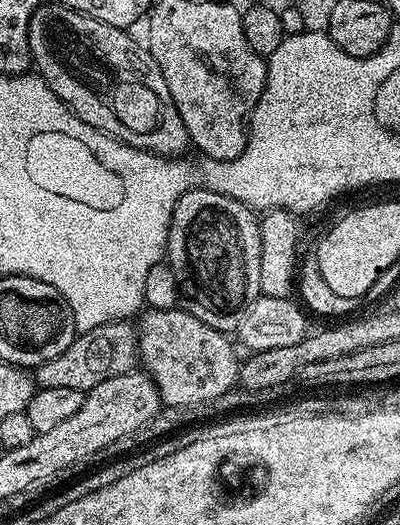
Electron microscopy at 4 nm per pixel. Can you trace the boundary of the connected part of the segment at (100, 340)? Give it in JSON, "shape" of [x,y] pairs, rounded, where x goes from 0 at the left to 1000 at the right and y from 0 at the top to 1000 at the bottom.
{"shape":[[[298,608],[265,619],[245,619],[245,627],[198,632],[175,665],[145,672],[145,680],[125,680],[125,688],[105,688],[105,695],[85,701],[85,720],[93,739],[195,741],[218,749],[235,741],[235,733],[275,726],[275,718],[313,714],[318,707],[333,705],[343,691],[343,625],[328,613]]]}

